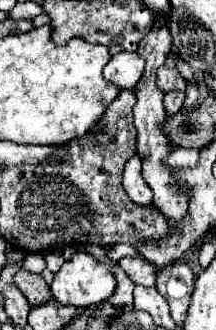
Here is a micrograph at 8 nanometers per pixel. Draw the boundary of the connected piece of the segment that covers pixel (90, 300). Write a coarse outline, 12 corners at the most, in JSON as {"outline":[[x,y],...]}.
{"outline":[[75,252],[51,282],[63,306],[107,300],[117,282],[107,266]]}

